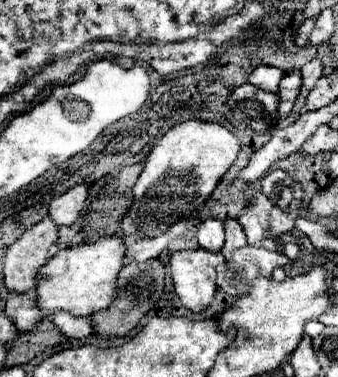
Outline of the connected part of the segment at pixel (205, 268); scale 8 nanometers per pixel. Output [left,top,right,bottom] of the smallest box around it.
[171,248,225,312]

